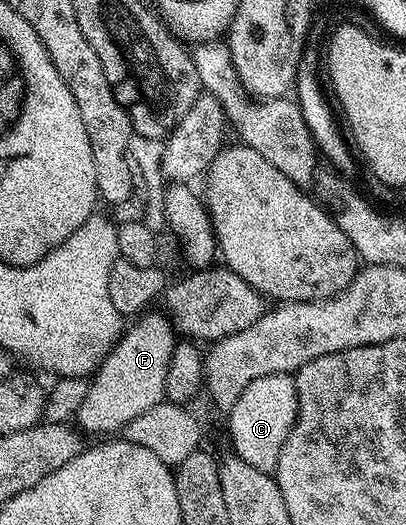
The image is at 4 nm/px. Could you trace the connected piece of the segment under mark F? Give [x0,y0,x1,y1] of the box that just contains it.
[75,311,179,433]

